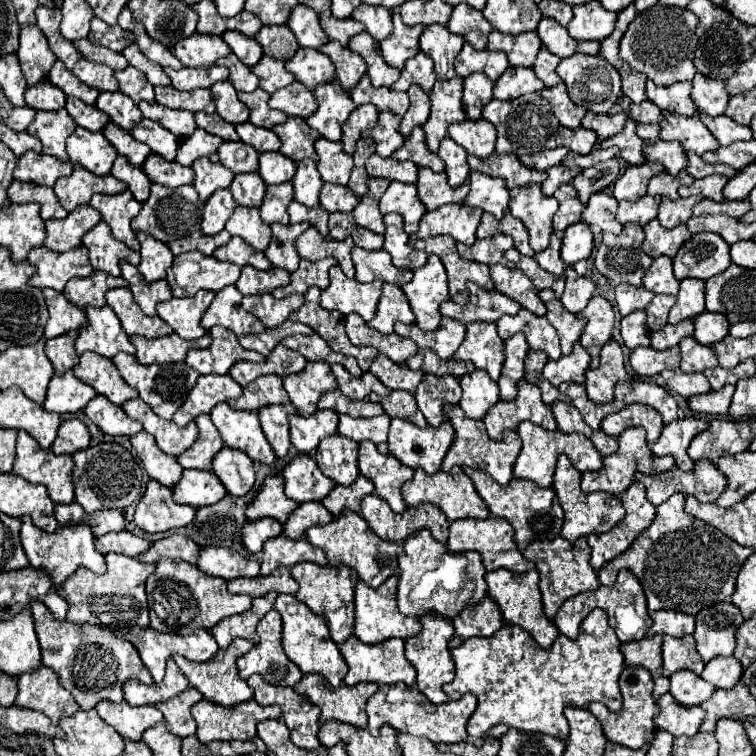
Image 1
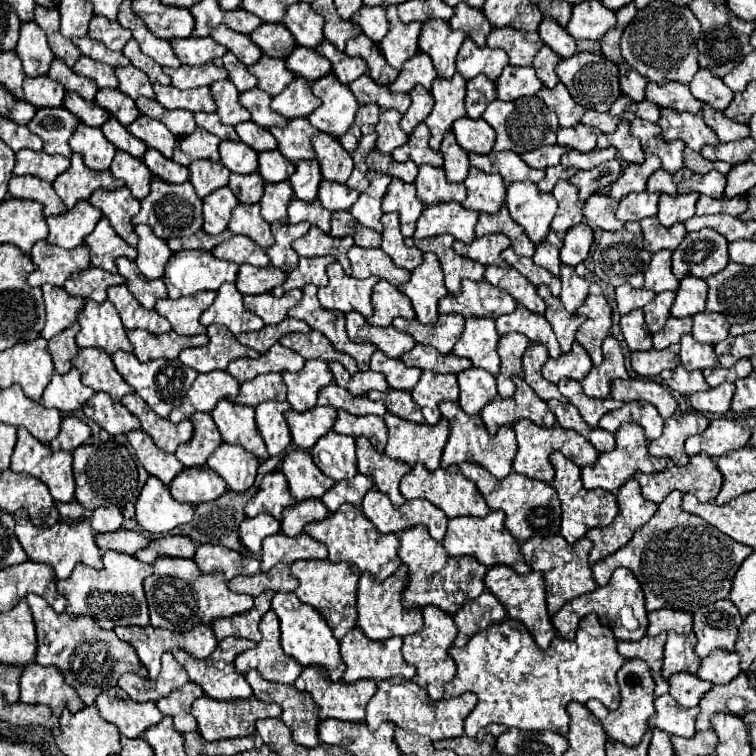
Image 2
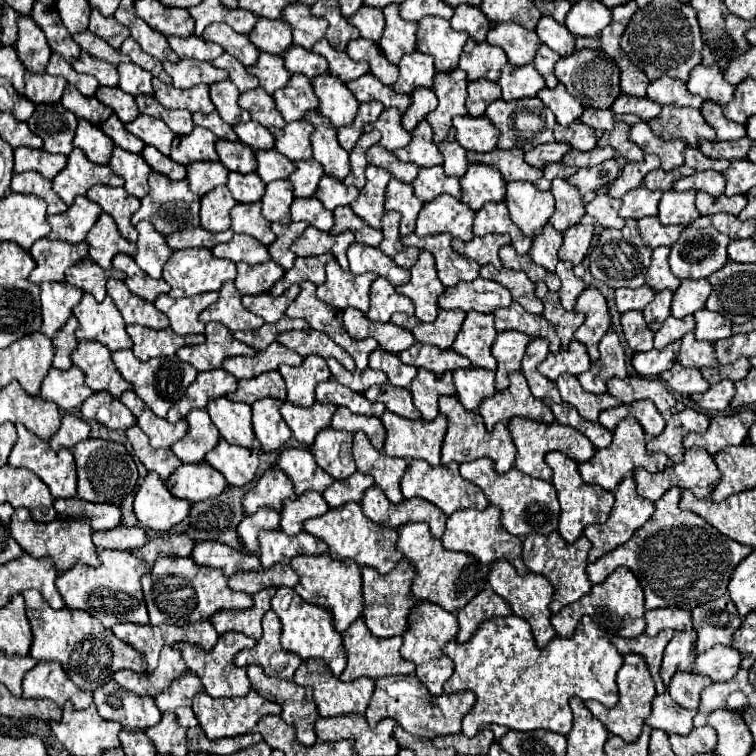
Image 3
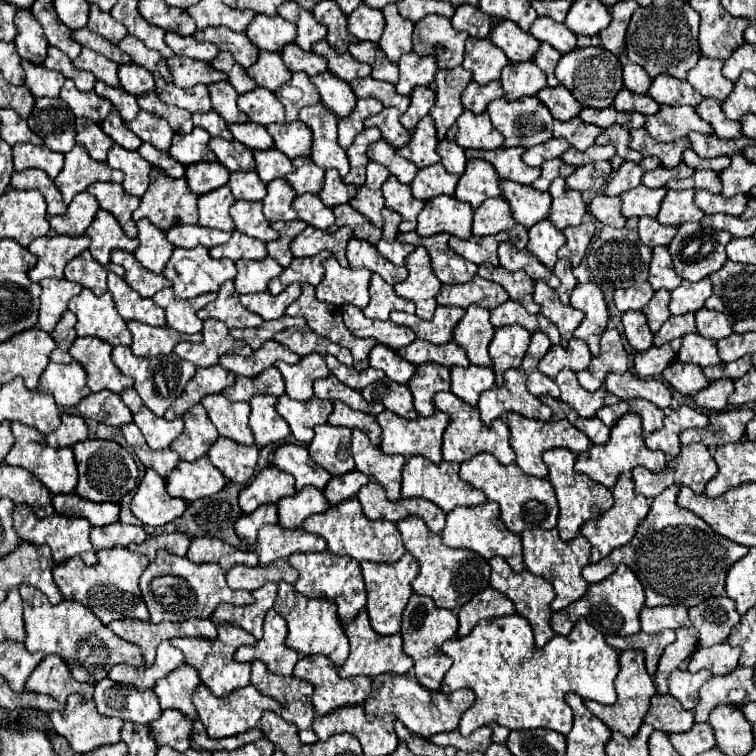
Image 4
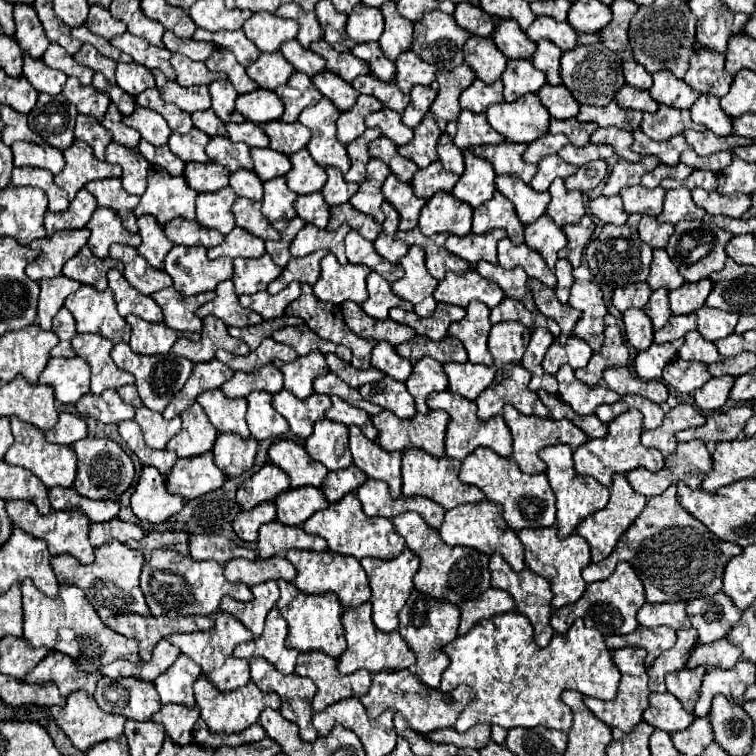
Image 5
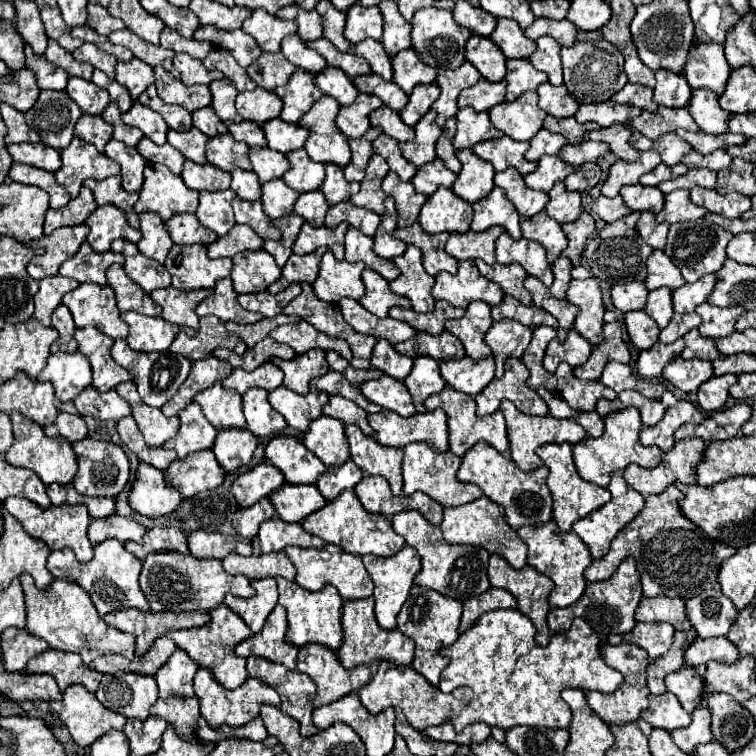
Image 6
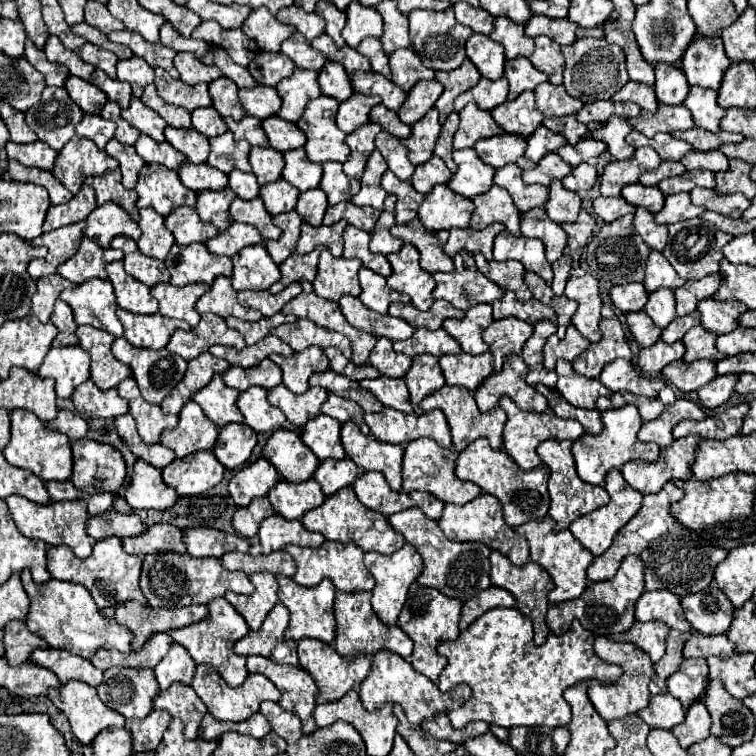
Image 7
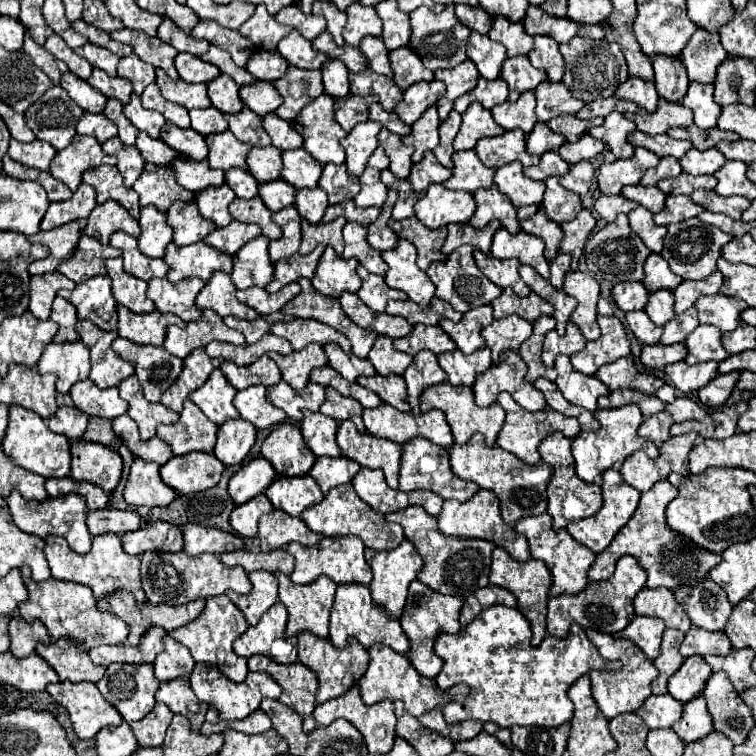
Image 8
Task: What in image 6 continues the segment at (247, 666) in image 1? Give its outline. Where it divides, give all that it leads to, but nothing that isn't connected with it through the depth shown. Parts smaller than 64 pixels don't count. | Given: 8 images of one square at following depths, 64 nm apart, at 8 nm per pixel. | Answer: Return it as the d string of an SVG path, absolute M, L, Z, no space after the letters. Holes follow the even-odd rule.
M278 604L270 612L270 616L266 618L264 628L258 634L252 634L248 640L242 640L236 646L236 654L242 656L242 658L260 656L260 658L266 658L266 660L272 660L272 662L280 662L290 670L296 670L298 648L284 640L286 628L288 628L286 612Z

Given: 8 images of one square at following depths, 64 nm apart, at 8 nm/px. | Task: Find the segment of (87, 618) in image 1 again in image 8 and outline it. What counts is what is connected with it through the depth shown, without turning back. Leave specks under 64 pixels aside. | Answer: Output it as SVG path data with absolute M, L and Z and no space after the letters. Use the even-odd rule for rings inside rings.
M106 532L100 534L92 540L92 550L88 554L76 554L66 540L60 540L60 536L48 536L46 538L46 558L52 570L52 576L56 580L70 580L70 582L78 582L84 586L90 586L94 592L94 598L100 600L104 594L114 592L114 590L128 590L136 596L136 600L144 602L144 590L140 586L140 558L126 554L122 550L120 538L114 532Z

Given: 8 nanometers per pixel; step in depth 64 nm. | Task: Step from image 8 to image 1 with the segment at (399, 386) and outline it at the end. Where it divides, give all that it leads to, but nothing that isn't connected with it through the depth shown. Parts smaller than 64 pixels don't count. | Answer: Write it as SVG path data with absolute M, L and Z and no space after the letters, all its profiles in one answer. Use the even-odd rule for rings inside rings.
M392 390L388 396L378 396L378 394L372 394L368 396L372 402L380 402L384 406L384 412L390 416L390 418L402 418L402 420L408 420L408 422L420 422L418 426L420 428L426 428L426 420L422 416L422 412L418 410L416 406L416 400L412 394L404 392L404 390Z

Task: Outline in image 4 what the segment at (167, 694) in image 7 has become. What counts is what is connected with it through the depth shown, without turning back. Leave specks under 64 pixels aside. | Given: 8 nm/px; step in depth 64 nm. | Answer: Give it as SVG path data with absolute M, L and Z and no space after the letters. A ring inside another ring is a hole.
M164 710L156 724L150 724L152 736L156 738L158 746L170 746L178 752L186 752L190 748L190 728L192 720L188 720L182 712Z

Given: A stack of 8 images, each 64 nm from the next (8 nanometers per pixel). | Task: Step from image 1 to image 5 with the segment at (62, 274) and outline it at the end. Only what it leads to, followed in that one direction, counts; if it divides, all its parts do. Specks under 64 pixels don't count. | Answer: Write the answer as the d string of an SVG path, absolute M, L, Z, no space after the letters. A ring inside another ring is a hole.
M82 228L82 230L60 230L52 238L34 240L30 246L34 250L40 250L40 254L32 264L28 264L26 274L36 282L42 278L60 276L64 262L76 256L82 246L86 246L88 236L90 236L88 228Z

